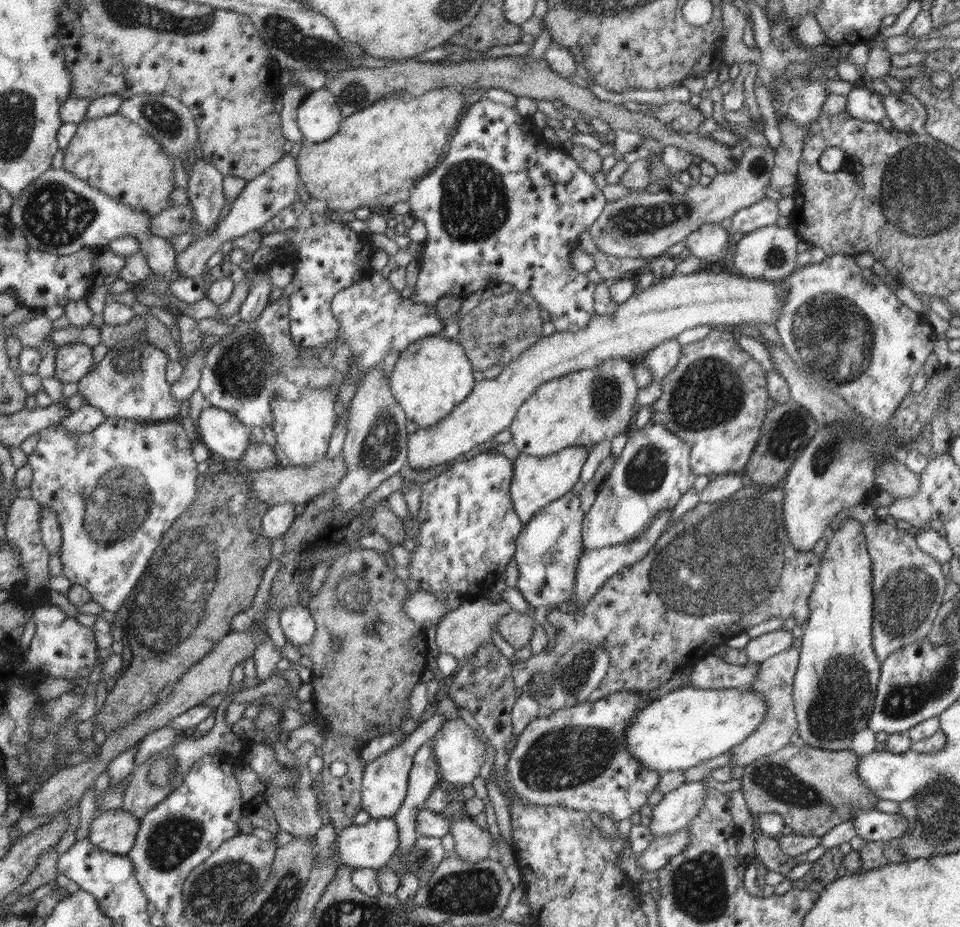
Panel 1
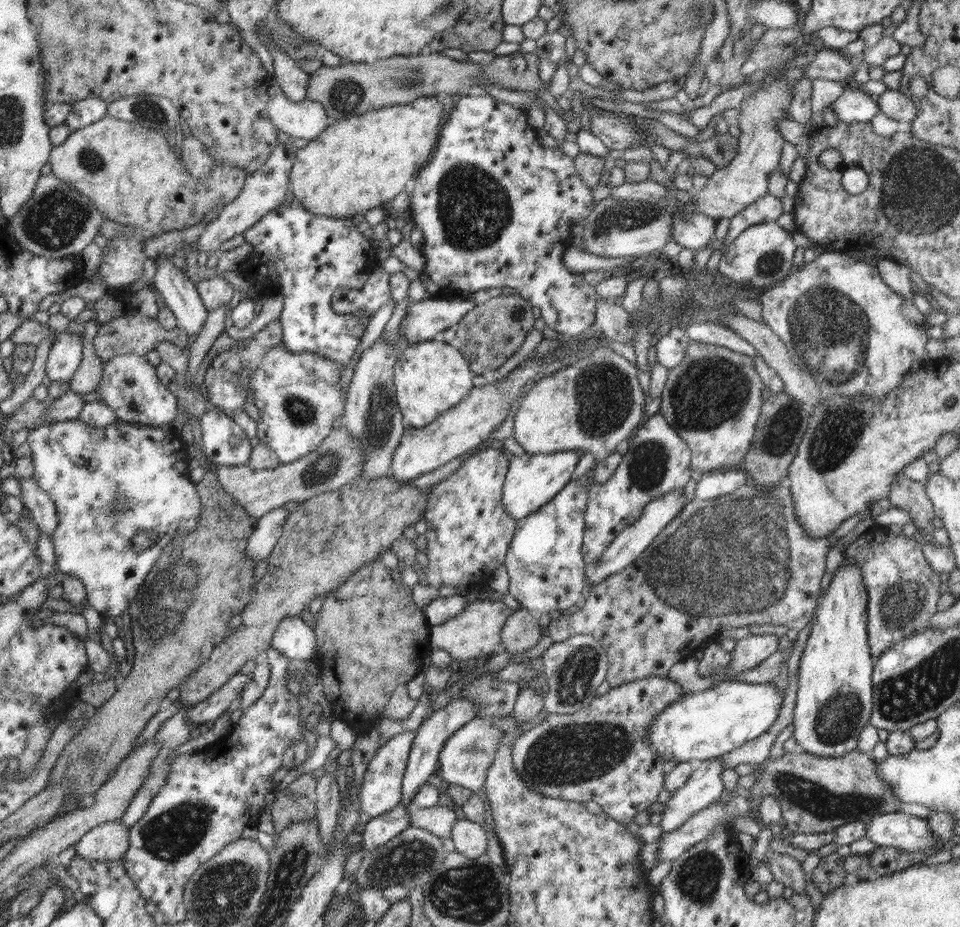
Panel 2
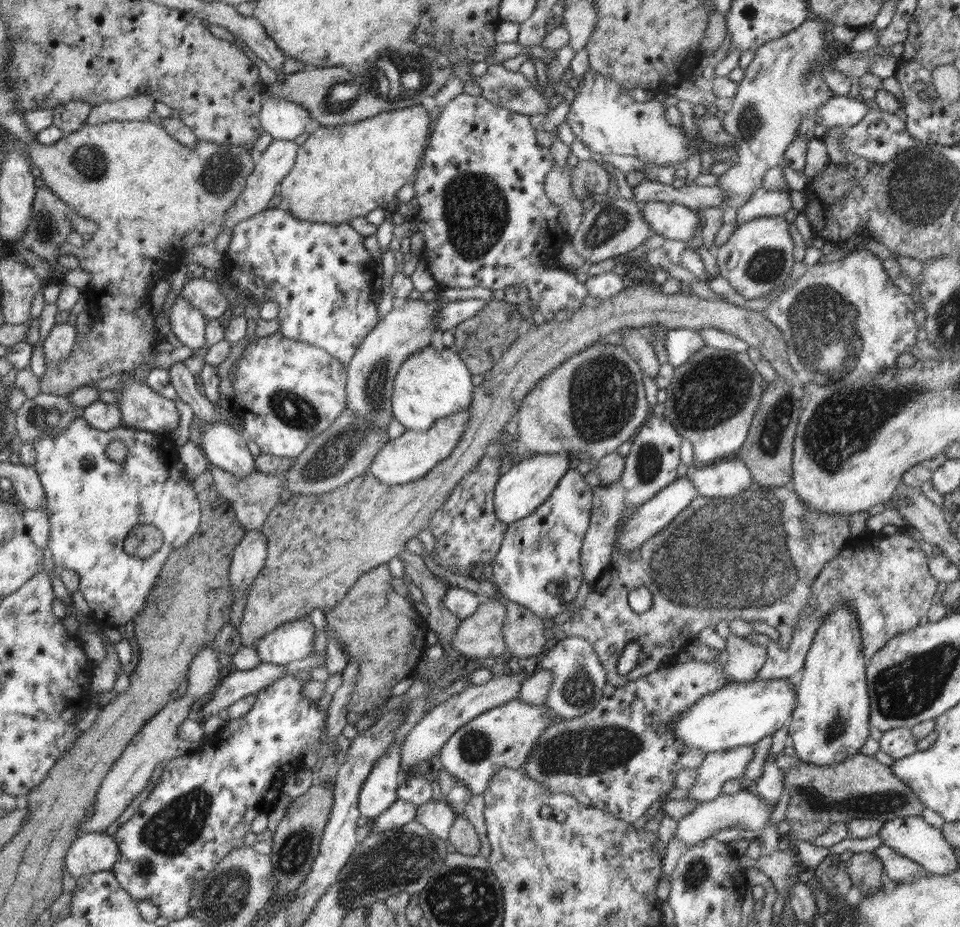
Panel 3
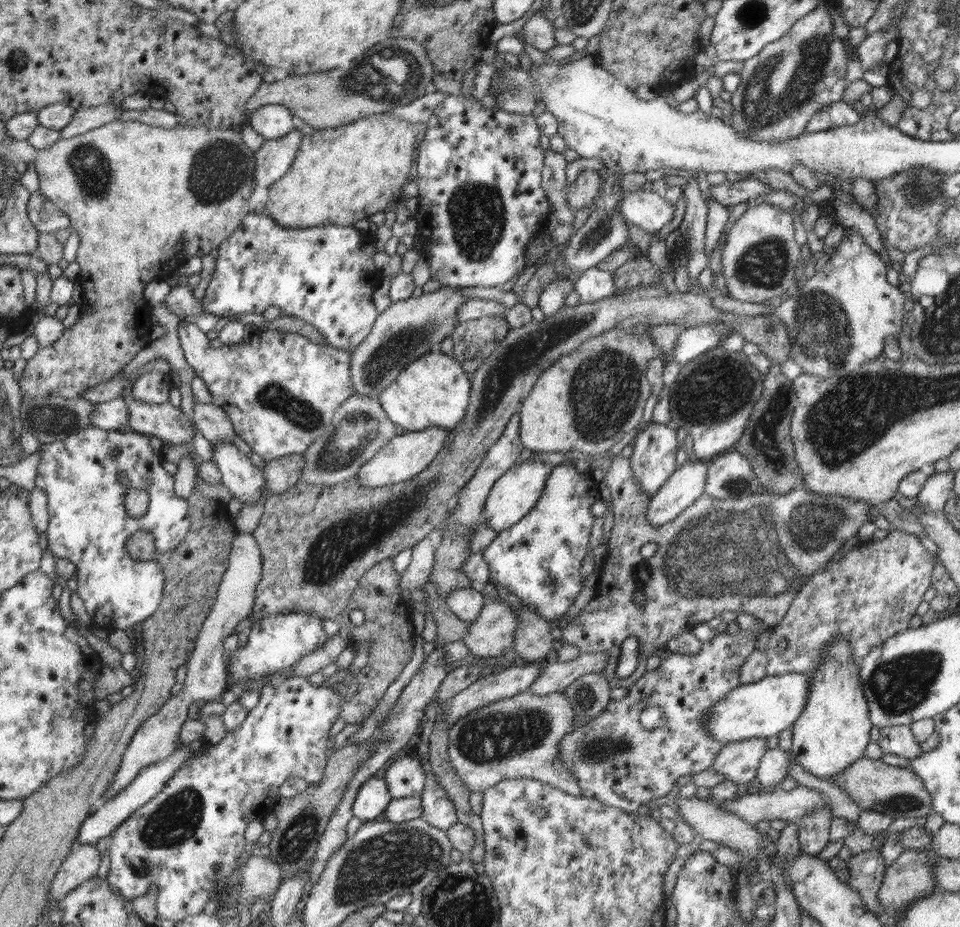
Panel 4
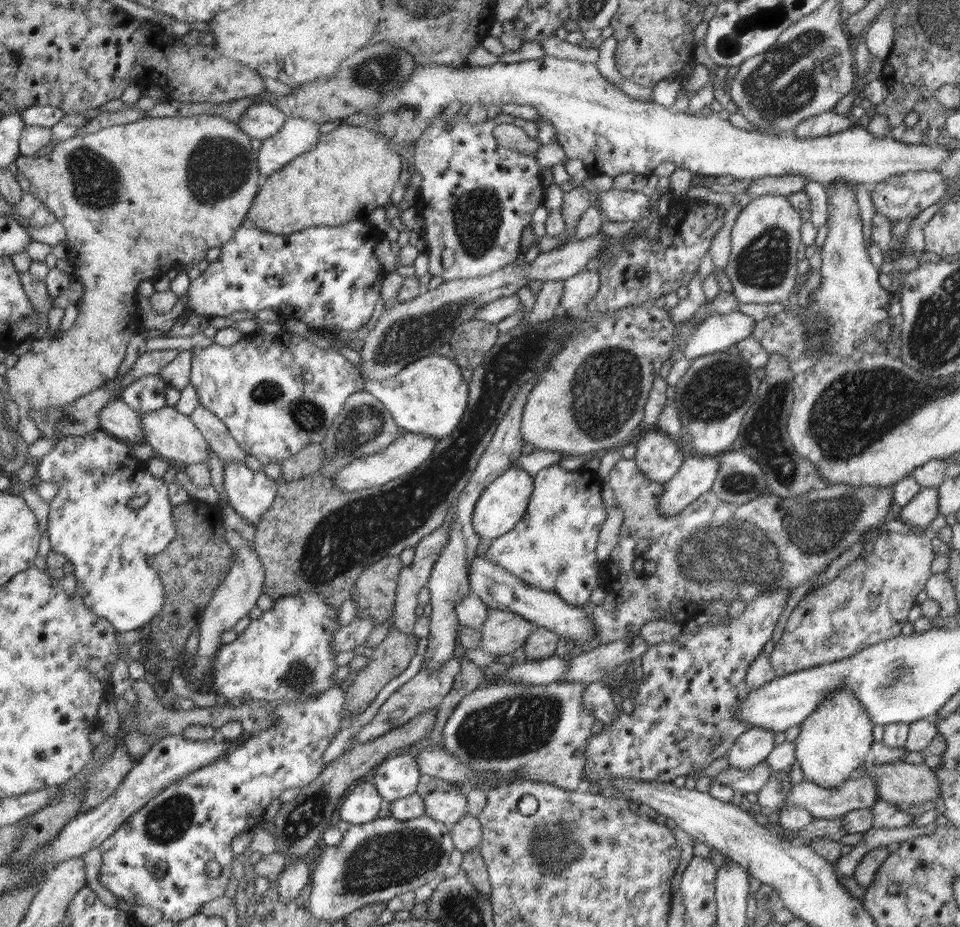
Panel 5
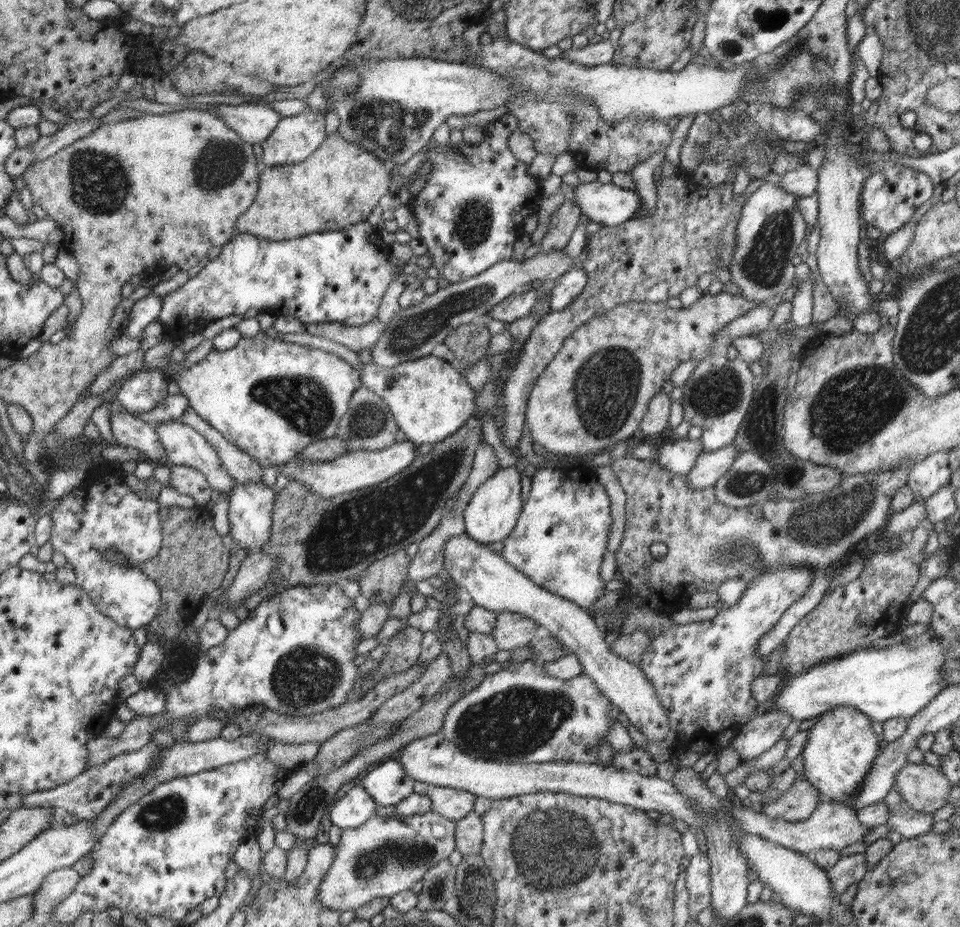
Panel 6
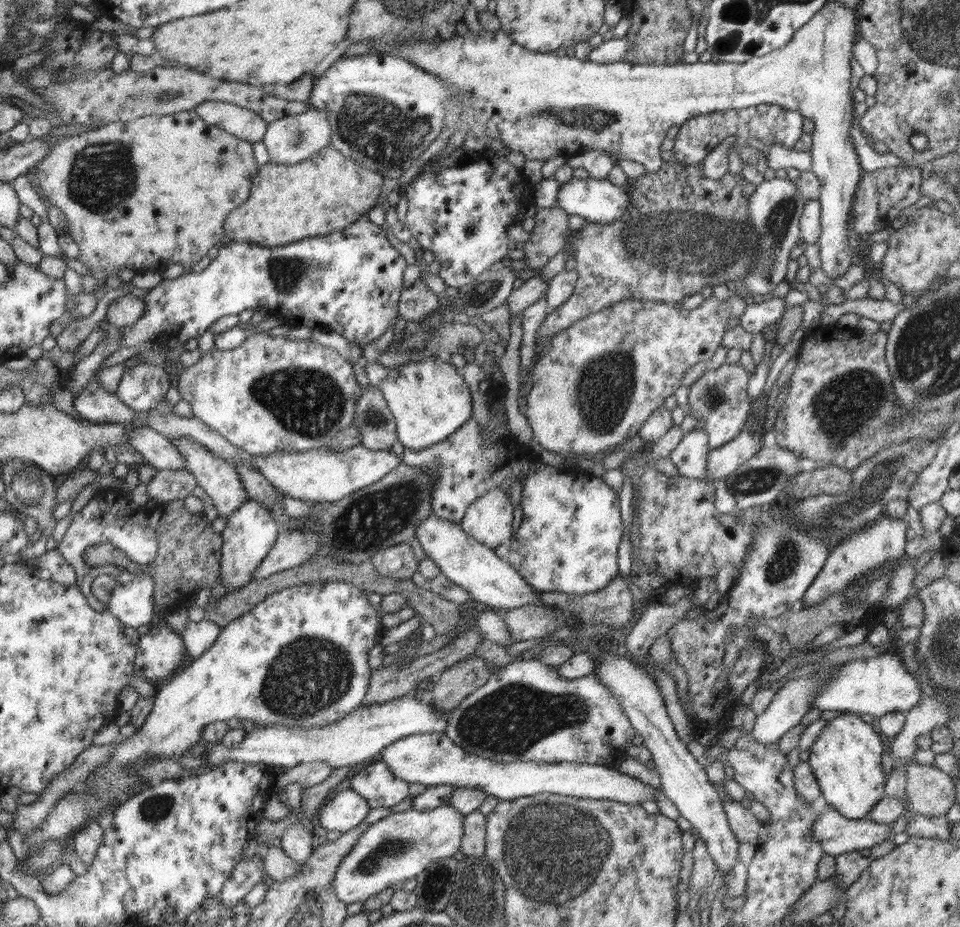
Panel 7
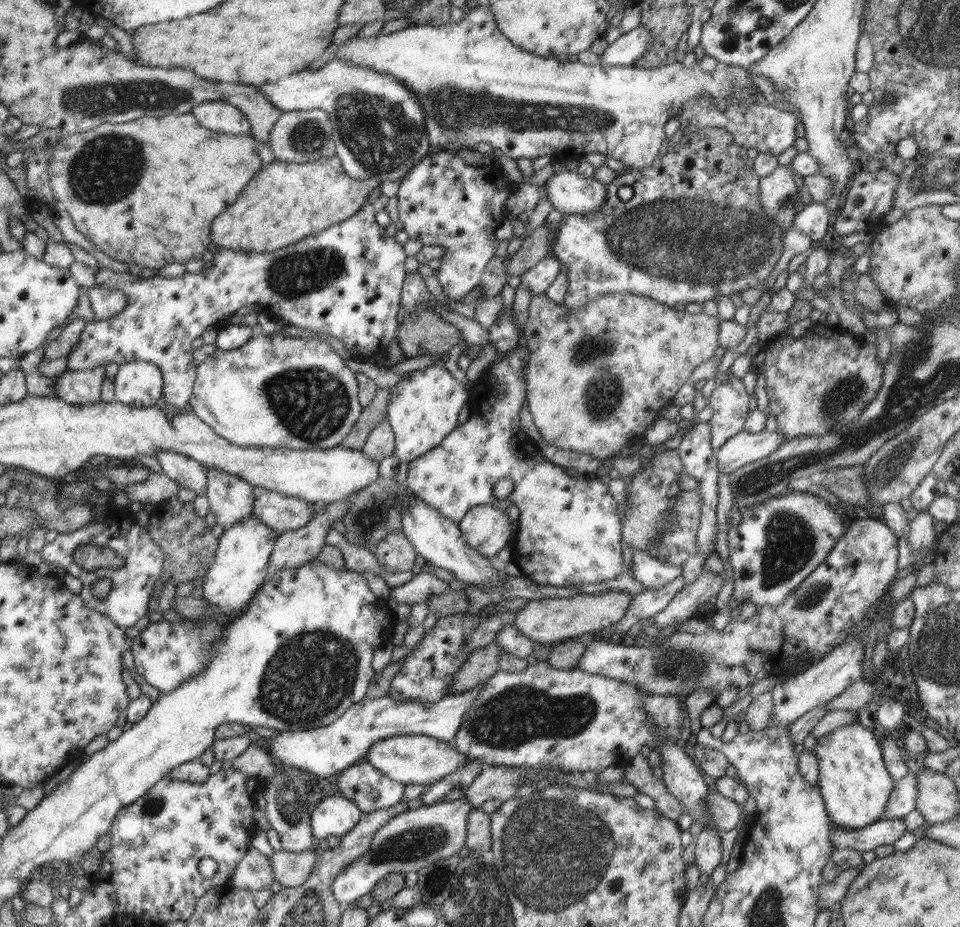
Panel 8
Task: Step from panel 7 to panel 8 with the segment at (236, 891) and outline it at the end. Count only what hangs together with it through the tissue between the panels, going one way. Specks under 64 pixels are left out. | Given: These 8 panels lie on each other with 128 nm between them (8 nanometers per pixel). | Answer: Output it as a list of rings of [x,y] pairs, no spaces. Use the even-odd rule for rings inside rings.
[[[250,847],[230,877],[228,887],[232,891],[236,889],[255,893],[258,890],[269,889],[274,880],[273,866],[269,857]]]

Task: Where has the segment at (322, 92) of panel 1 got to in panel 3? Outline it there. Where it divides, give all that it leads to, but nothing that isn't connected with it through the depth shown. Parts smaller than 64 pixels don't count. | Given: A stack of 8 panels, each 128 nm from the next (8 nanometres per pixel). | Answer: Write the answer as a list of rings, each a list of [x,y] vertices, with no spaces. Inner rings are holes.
[[[270,97],[262,104],[260,124],[275,140],[294,141],[307,133],[306,124],[312,121],[310,111],[292,101]]]

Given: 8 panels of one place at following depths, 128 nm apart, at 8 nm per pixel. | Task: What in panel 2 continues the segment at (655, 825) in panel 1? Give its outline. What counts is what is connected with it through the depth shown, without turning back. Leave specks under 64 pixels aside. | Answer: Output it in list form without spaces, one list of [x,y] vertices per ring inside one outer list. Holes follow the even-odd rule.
[[[720,757],[696,764],[684,786],[675,790],[672,797],[665,801],[666,809],[661,814],[660,824],[663,833],[672,833],[690,815],[721,800],[724,769],[725,764]]]

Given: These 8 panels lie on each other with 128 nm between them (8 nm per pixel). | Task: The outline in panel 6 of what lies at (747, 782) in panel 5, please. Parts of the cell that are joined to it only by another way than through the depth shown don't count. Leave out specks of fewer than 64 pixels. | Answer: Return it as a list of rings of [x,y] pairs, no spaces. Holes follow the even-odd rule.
[[[780,739],[770,750],[746,763],[739,763],[738,767],[725,774],[725,783],[728,786],[742,786],[748,773],[758,769],[772,769],[780,760],[785,758],[789,740]]]

